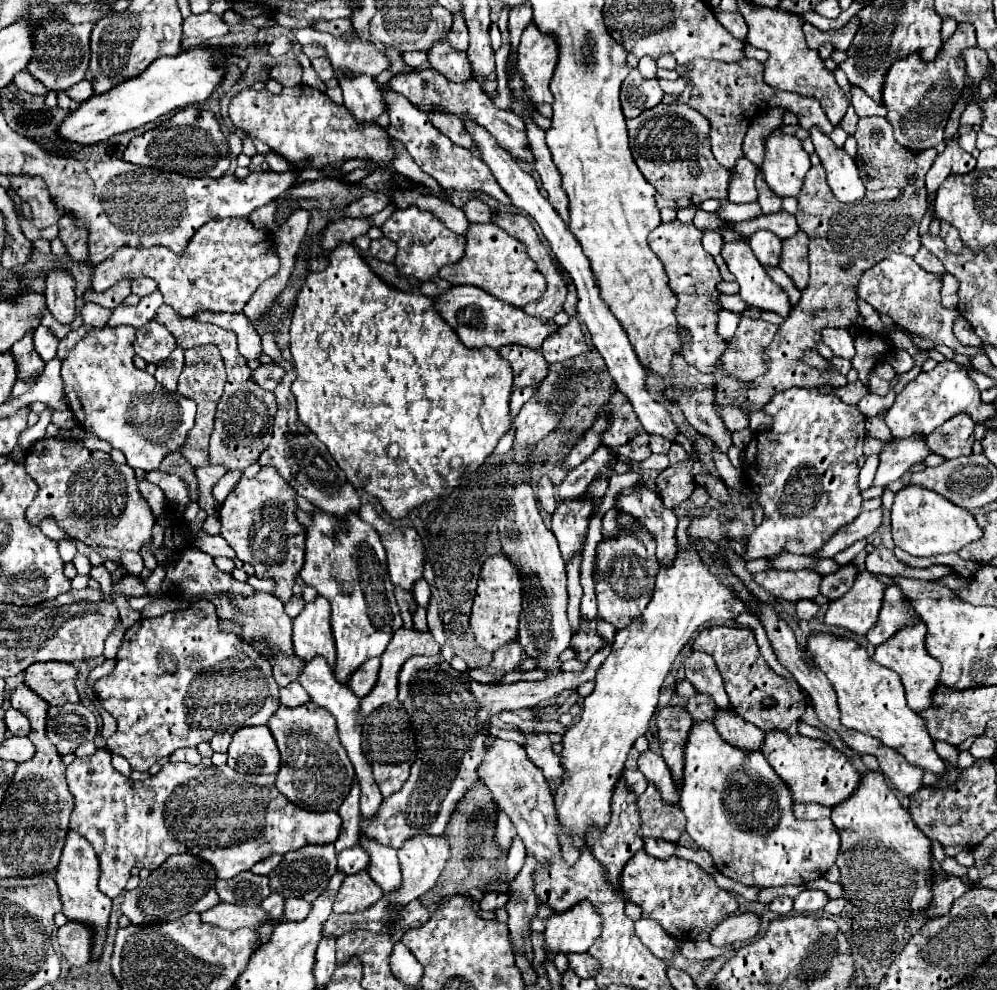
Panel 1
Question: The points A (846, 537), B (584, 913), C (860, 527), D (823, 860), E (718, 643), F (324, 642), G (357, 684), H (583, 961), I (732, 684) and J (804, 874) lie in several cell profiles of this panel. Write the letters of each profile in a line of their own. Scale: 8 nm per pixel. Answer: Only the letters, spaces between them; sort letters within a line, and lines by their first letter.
A C
B
D J
E I
F
G
H

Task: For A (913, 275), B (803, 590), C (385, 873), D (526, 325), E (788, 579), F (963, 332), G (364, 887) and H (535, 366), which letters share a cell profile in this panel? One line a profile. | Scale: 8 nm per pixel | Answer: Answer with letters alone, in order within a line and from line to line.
A
B E
C
D
F
G
H

